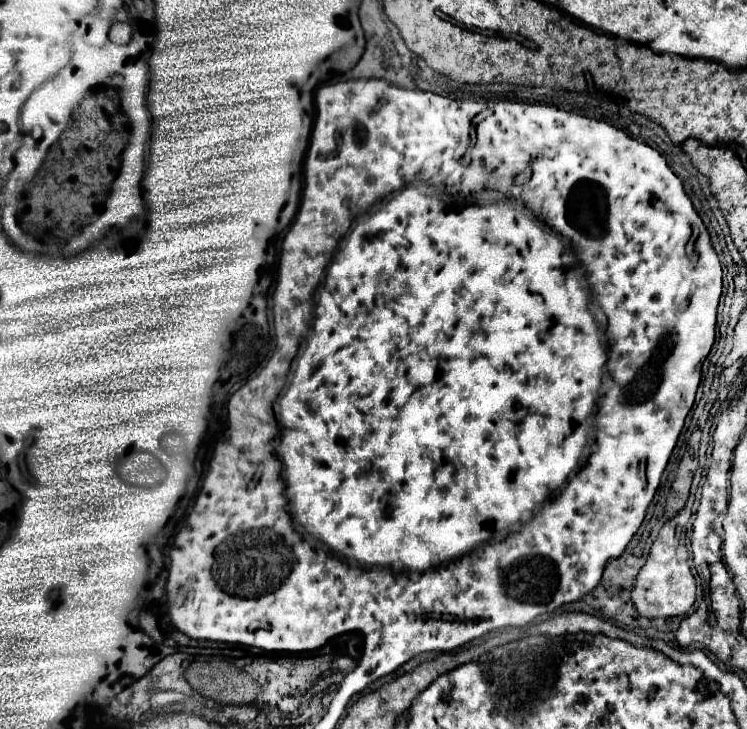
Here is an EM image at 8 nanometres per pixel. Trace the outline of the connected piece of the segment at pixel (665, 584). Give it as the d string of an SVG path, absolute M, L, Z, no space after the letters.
M689 508L671 518L659 532L659 538L653 542L649 550L649 558L645 566L639 570L635 578L635 586L631 590L631 600L637 612L645 618L669 618L687 614L695 604L695 578L687 564L687 548L685 548L685 524L689 520Z

